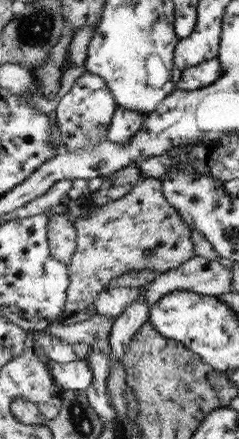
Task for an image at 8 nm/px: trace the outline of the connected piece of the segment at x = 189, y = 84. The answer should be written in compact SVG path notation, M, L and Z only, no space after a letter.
M216 56L182 71L182 77L180 82L176 84L176 89L191 91L207 88L222 76L223 66Z

